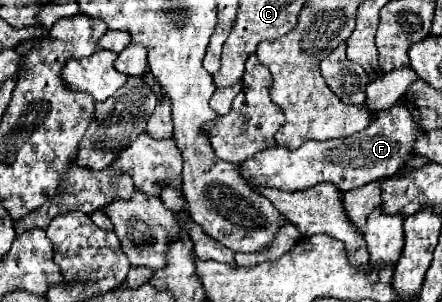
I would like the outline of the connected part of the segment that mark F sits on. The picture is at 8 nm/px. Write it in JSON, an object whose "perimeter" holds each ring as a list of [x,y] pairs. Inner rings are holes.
{"perimeter":[[[396,104],[390,110],[376,112],[374,124],[370,124],[364,132],[358,132],[356,136],[326,140],[324,144],[308,140],[296,150],[288,150],[286,146],[274,146],[258,152],[252,160],[240,164],[240,174],[244,180],[252,182],[252,188],[268,186],[296,192],[312,188],[318,182],[332,182],[342,192],[346,192],[360,188],[368,182],[394,176],[394,172],[400,170],[412,154],[410,144],[416,142],[416,136],[420,136],[420,130],[416,128],[416,124],[412,124],[410,112],[402,104]]]}

